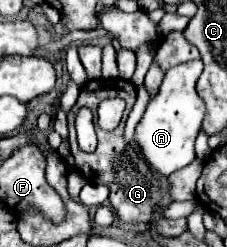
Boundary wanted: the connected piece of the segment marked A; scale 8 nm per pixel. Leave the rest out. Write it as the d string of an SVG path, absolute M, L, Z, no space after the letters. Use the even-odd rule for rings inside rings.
M203 61L181 63L165 73L159 93L149 101L143 119L135 127L135 143L139 153L153 171L169 177L173 171L187 167L195 159L195 137L201 129L205 105L195 91L195 83L203 71Z

